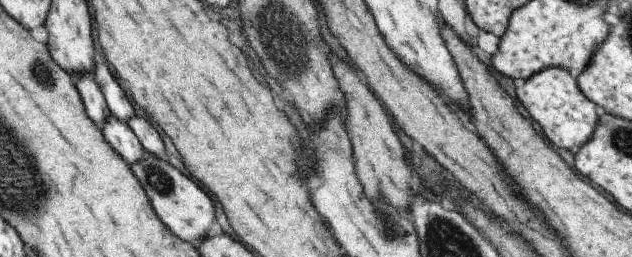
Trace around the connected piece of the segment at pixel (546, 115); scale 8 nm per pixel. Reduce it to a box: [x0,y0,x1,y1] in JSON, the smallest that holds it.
[516,67,600,147]

